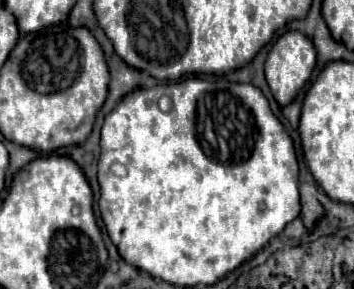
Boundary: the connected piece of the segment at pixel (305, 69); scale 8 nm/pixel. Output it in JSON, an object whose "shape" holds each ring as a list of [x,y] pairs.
{"shape":[[[287,32],[275,42],[275,46],[271,48],[267,62],[265,62],[265,80],[269,84],[271,94],[279,102],[279,106],[287,106],[297,98],[297,94],[303,90],[305,82],[311,78],[315,60],[317,60],[317,52],[313,48],[313,42],[301,32]]]}

